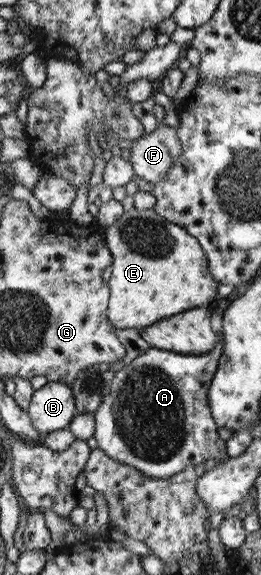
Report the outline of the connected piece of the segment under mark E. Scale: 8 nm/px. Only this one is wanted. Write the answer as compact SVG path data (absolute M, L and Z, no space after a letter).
M133 207L124 211L114 224L105 227L105 233L114 255L108 281L111 284L108 317L116 329L144 329L169 316L214 301L218 284L209 273L199 238L190 236L178 224L166 220L152 208L138 211Z

